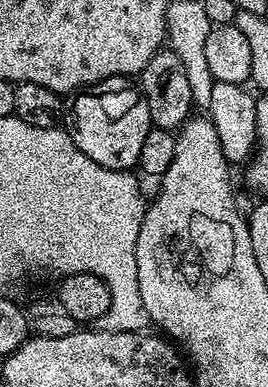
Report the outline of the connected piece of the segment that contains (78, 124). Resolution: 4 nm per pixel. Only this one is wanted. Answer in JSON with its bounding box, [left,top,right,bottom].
[63,77,154,171]

